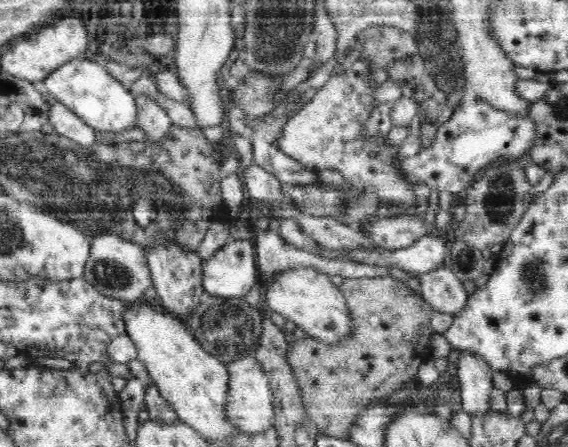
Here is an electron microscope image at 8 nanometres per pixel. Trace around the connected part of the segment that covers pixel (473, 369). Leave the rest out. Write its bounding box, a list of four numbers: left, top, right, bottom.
[457,351,496,416]

